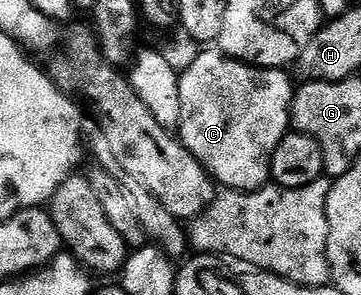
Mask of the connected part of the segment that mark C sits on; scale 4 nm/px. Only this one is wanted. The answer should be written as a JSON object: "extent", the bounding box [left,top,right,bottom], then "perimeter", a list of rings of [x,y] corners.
{"extent":[177,48,295,192],"perimeter":[[[206,48],[203,54],[198,54],[190,62],[190,67],[180,74],[180,120],[178,121],[177,137],[180,139],[186,151],[192,156],[196,156],[196,160],[202,167],[206,169],[207,174],[214,179],[219,187],[227,190],[241,190],[249,192],[251,190],[261,190],[263,186],[271,181],[270,165],[272,164],[272,156],[276,152],[276,144],[280,144],[282,137],[291,129],[290,124],[290,105],[294,99],[295,83],[290,83],[290,78],[285,69],[266,69],[264,67],[250,66],[248,63],[238,62],[234,58],[223,54],[218,48]]]}

